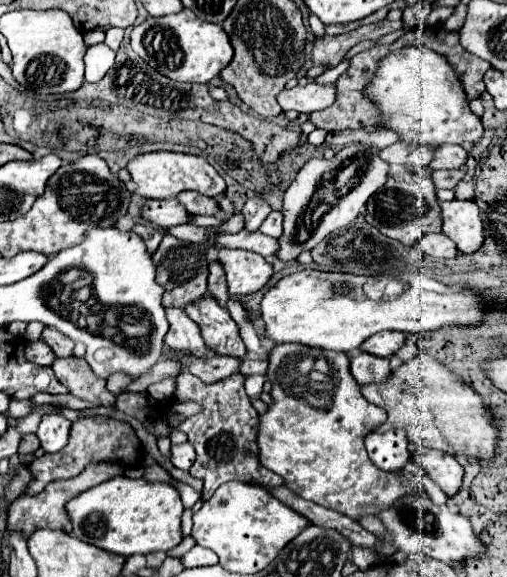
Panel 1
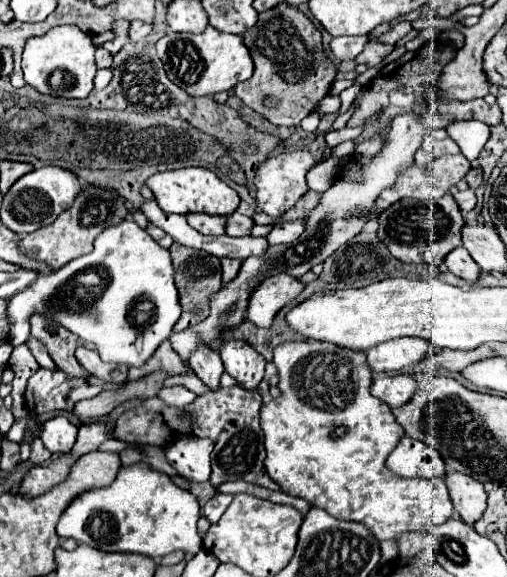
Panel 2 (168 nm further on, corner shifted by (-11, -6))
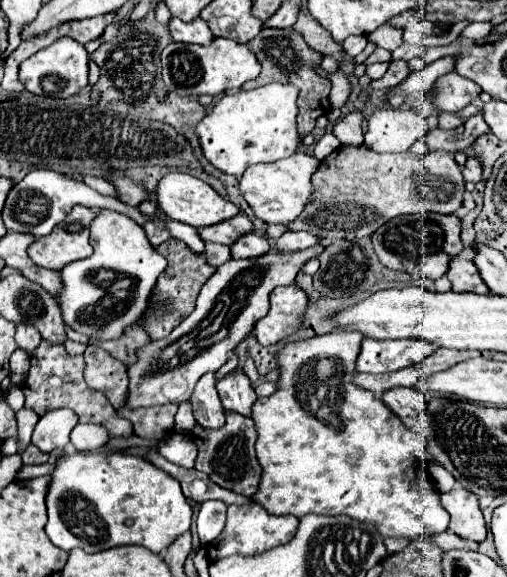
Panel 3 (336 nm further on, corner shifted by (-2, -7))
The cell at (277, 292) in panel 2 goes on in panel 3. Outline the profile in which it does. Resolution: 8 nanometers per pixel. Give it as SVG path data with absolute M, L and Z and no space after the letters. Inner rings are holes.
M291 284L291 286L279 286L275 292L271 292L271 312L255 324L253 336L263 346L273 346L287 336L291 336L295 330L303 328L303 316L307 310L309 298L307 294Z

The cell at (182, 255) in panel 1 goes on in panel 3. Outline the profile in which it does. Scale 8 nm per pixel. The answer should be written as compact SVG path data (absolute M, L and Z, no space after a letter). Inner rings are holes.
M167 240L161 246L157 246L157 252L161 256L165 256L165 260L169 262L165 272L159 276L159 280L155 282L155 288L149 296L149 306L147 312L143 314L143 318L139 320L139 324L145 328L145 332L149 334L151 340L161 340L165 336L171 334L171 330L175 326L179 326L193 310L195 310L195 300L197 294L201 290L201 286L213 276L215 268L207 264L205 256L195 256L187 244L183 244L181 240Z

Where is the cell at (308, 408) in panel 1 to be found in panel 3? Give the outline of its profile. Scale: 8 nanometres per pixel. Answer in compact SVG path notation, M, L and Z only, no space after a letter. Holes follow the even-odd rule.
M335 330L331 334L325 336L315 336L311 340L303 340L303 342L293 342L287 344L285 350L279 354L279 390L269 396L269 398L257 398L257 402L253 404L253 422L255 422L255 430L257 430L257 458L259 464L263 468L261 474L261 484L259 490L251 496L251 500L257 504L261 504L269 514L275 516L297 516L303 518L305 514L323 514L323 516L337 516L337 514L347 514L351 518L357 520L367 520L367 522L377 522L379 532L383 532L383 536L407 536L407 538L415 538L415 536L425 536L425 534L437 534L437 532L445 532L449 526L449 516L447 510L441 506L441 494L437 488L433 488L431 478L427 474L427 468L417 468L419 464L419 456L427 452L427 442L423 436L415 434L413 430L409 430L381 400L377 400L375 396L371 396L371 392L363 392L363 388L355 388L355 384L351 384L353 376L355 376L355 360L359 356L359 348L361 348L361 340L363 334L357 330Z

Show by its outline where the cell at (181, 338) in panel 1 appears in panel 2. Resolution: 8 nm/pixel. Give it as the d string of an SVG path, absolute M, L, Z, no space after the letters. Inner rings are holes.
M204 341L198 343L198 349L194 349L190 353L190 365L194 369L194 373L210 387L210 389L218 389L220 385L220 375L224 371L222 367L222 359L218 355L218 351L214 351L212 347L208 347Z

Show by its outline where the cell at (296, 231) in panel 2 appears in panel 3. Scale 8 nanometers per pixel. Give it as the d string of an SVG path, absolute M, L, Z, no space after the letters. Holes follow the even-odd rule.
M285 232L279 240L275 240L275 248L279 252L299 252L311 246L317 246L321 240L309 232Z

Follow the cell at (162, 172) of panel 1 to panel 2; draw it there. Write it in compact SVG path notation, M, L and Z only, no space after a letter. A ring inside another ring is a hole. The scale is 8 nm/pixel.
M184 167L184 169L172 169L164 173L156 173L148 177L146 185L152 189L156 203L164 213L210 213L210 215L228 215L236 211L240 197L238 193L226 185L218 175L210 169L202 167Z

